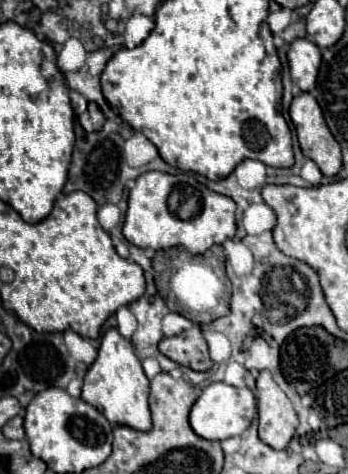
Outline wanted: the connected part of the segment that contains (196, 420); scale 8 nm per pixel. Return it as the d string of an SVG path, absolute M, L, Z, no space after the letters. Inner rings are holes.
M212 382L202 390L202 394L198 396L198 400L190 410L190 426L198 436L206 440L217 440L221 447L222 442L234 440L234 438L240 438L241 444L242 434L254 421L252 420L254 414L256 414L256 400L250 388L246 386L234 388L226 382Z

